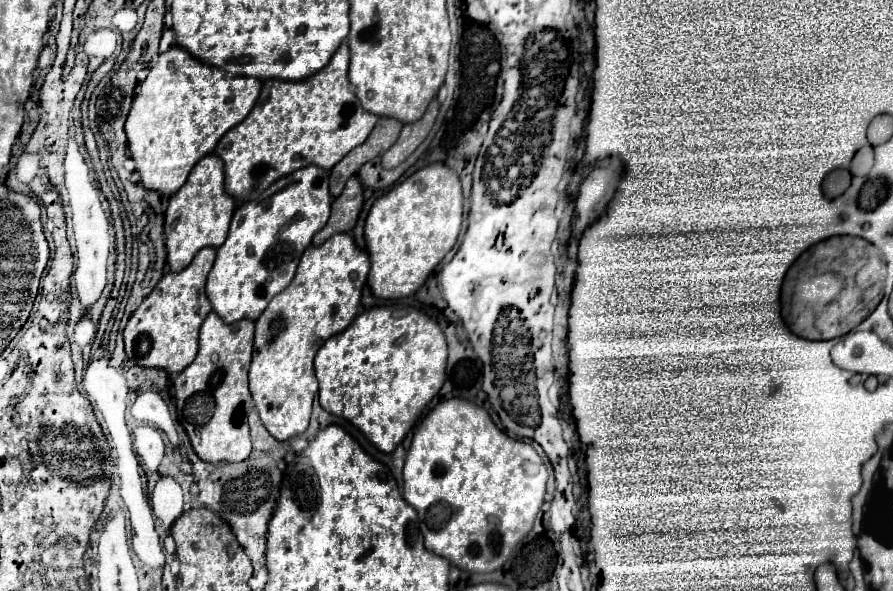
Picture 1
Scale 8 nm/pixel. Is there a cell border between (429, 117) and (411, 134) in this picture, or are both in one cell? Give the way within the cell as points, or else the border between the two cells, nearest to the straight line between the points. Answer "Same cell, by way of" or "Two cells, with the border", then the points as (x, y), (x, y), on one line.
Same cell, by way of (421, 127)

